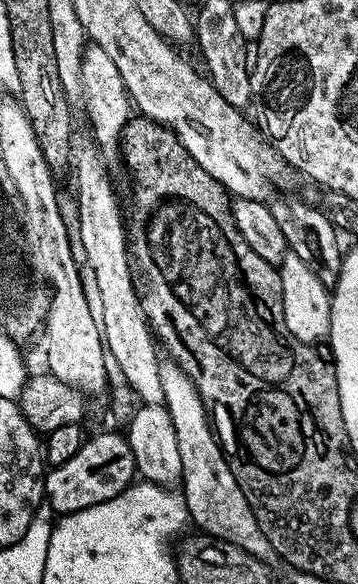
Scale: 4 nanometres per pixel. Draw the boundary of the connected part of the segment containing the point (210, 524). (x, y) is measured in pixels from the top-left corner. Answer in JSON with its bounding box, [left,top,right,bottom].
[159,358,274,561]

